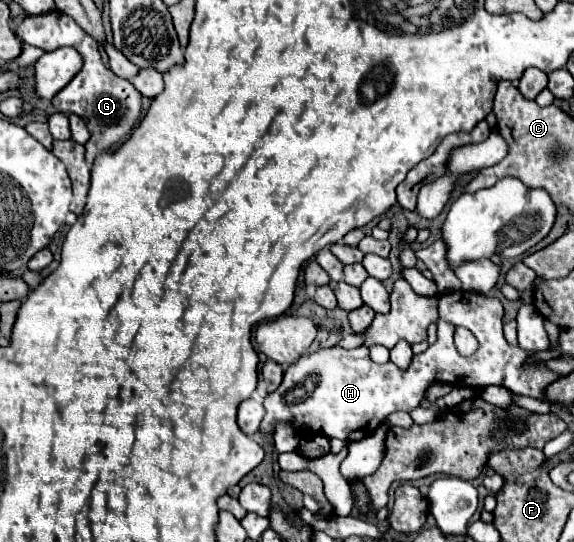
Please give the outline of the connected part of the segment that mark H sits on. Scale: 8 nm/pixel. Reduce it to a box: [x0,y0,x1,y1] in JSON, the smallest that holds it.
[259,291,557,441]

